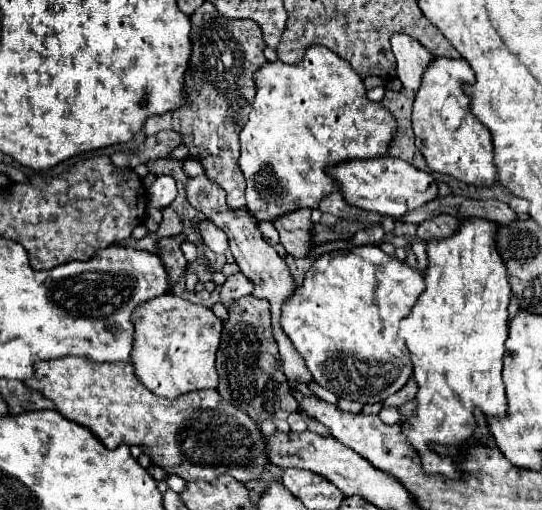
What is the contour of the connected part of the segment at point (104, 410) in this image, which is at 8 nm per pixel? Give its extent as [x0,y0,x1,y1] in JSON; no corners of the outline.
[24,356,268,482]

